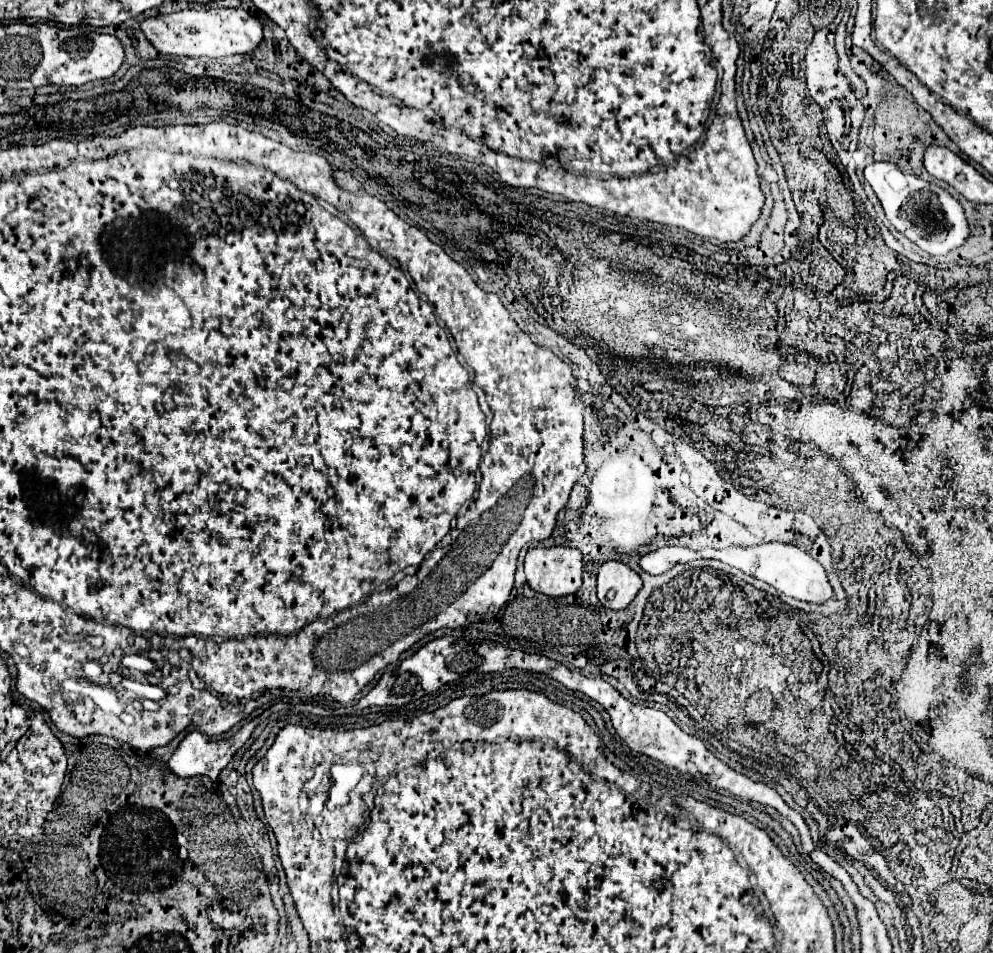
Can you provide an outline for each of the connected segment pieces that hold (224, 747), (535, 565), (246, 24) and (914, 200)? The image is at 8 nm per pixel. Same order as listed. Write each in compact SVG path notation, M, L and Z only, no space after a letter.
M242 726L230 738L212 740L198 730L192 730L178 744L174 754L166 762L166 768L180 778L208 776L210 780L216 780L220 770L232 760L236 750L250 738L250 732L252 730L248 726Z
M530 548L524 558L524 574L532 590L560 598L576 594L582 586L582 554L574 548Z
M212 8L212 10L182 10L170 16L154 16L142 20L142 32L162 52L176 56L208 56L224 58L248 54L262 42L260 20L242 8Z
M874 162L864 170L866 170L866 180L876 192L888 222L898 232L902 232L908 240L918 244L924 252L932 256L940 256L940 254L948 254L950 250L966 242L968 222L964 210L960 202L954 200L946 190L942 190L932 182L916 178L912 174L904 174L890 162Z

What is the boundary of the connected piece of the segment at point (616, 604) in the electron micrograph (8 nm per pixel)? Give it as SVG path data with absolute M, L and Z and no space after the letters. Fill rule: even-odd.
M604 562L598 570L598 600L610 610L624 610L640 588L642 578L622 562Z

